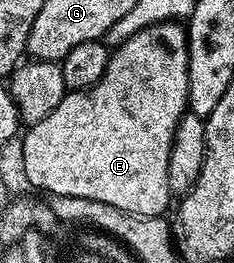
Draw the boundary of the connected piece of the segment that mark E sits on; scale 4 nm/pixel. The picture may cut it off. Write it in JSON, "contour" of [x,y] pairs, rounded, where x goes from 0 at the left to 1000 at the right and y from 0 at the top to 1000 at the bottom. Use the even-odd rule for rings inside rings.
{"contour":[[[761,80],[744,84],[675,84],[654,91],[637,106],[620,106],[603,122],[585,122],[568,137],[551,137],[551,152],[504,163],[470,194],[457,224],[457,255],[449,274],[432,289],[432,304],[415,304],[415,319],[397,319],[376,342],[308,342],[282,357],[261,380],[261,395],[244,395],[244,411],[226,411],[226,426],[209,426],[209,441],[192,441],[192,456],[158,456],[158,471],[111,483],[107,506],[94,513],[98,525],[98,662],[115,673],[115,692],[132,707],[154,707],[167,722],[188,722],[201,738],[239,738],[256,760],[282,760],[291,753],[359,753],[385,768],[427,768],[453,783],[479,783],[483,791],[517,791],[517,806],[551,806],[556,814],[581,814],[585,821],[620,821],[624,829],[671,829],[709,817],[718,806],[714,779],[739,768],[739,741],[722,715],[722,563],[735,559],[739,502],[756,487],[756,471],[769,452],[782,449],[791,422],[803,414],[799,395],[799,338],[808,335],[808,274],[799,270],[799,122],[795,110]]]}

